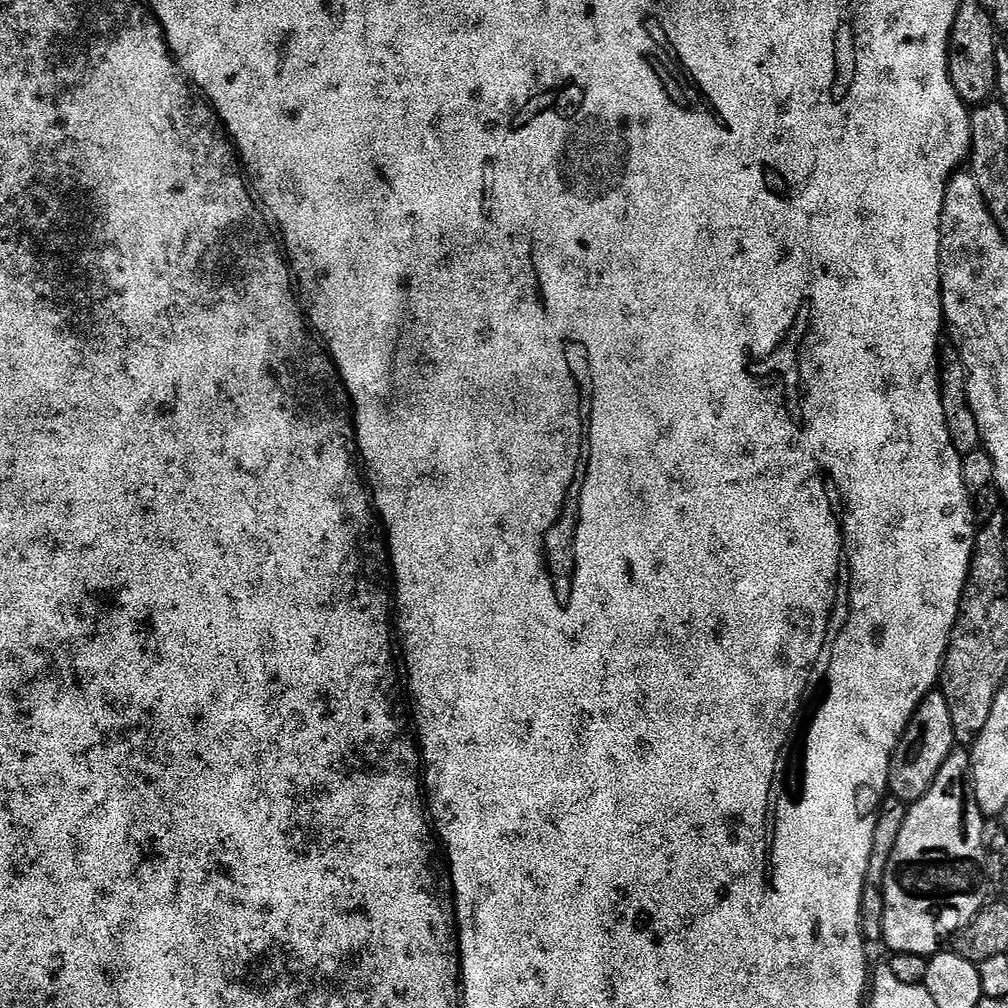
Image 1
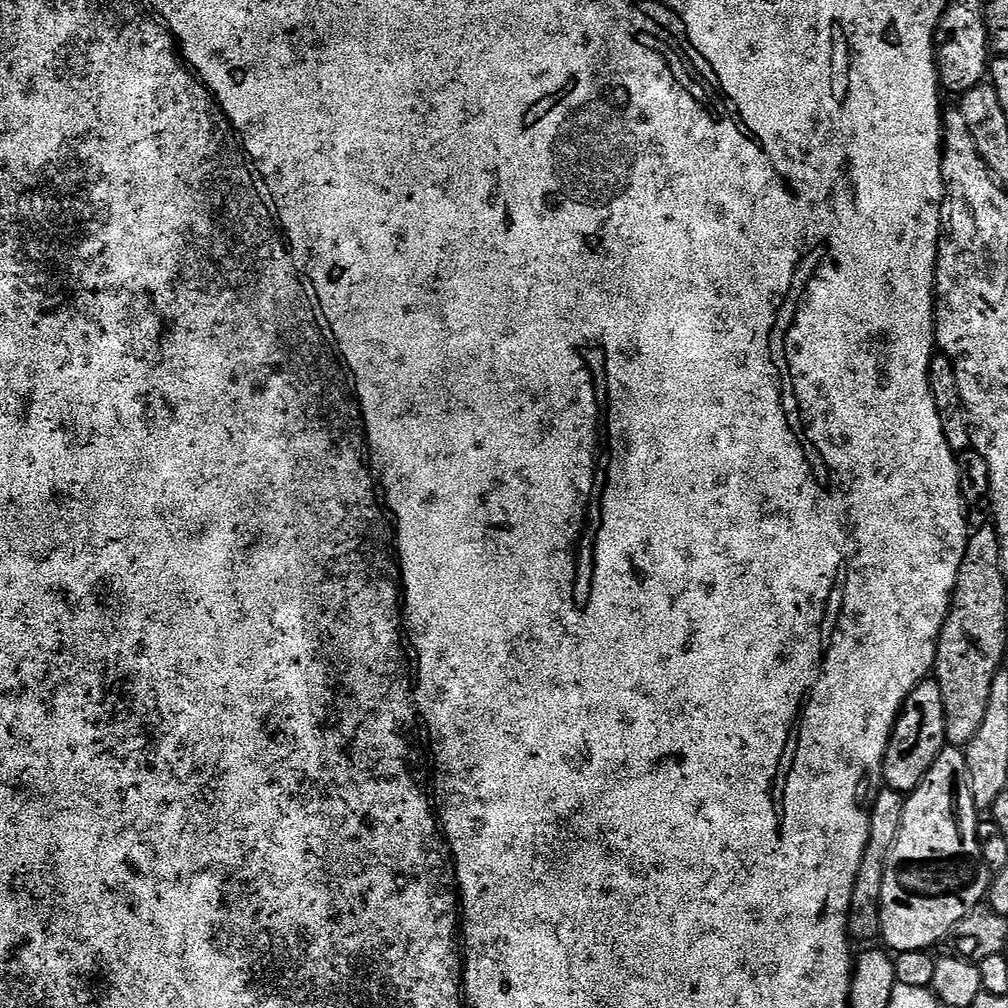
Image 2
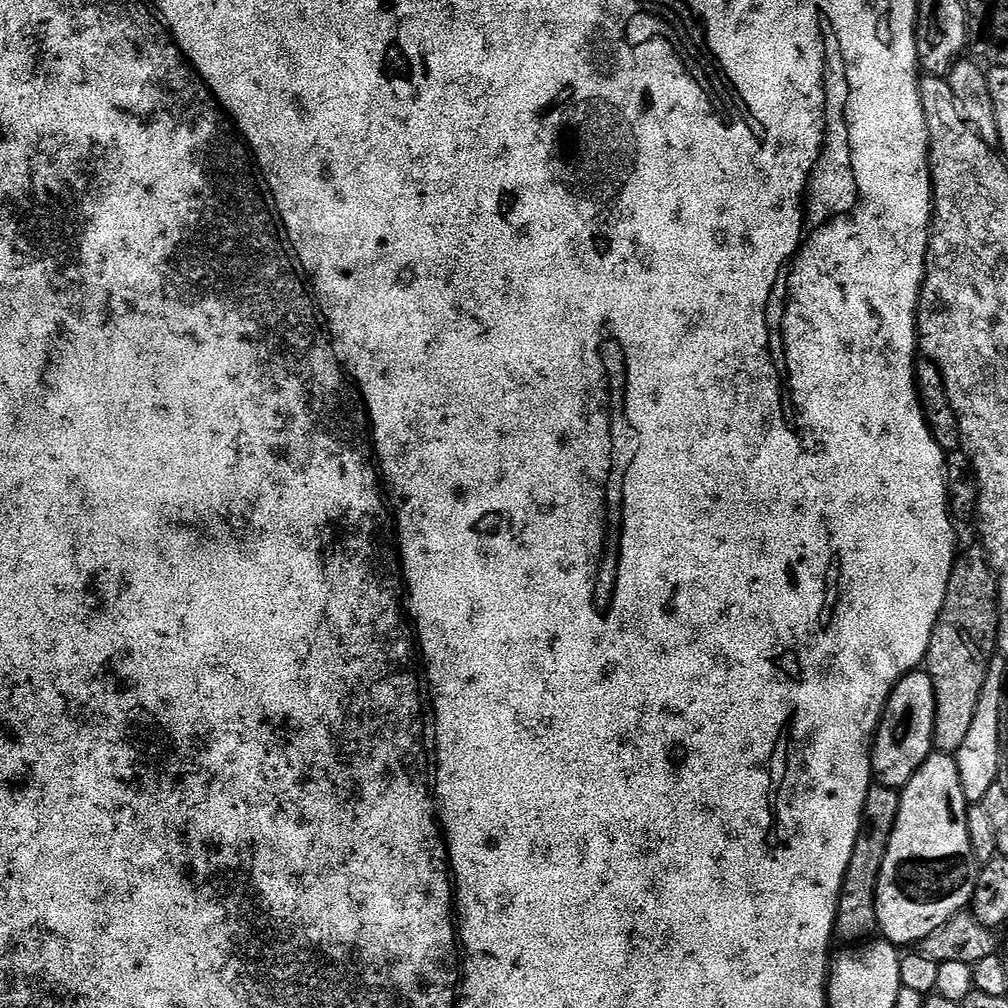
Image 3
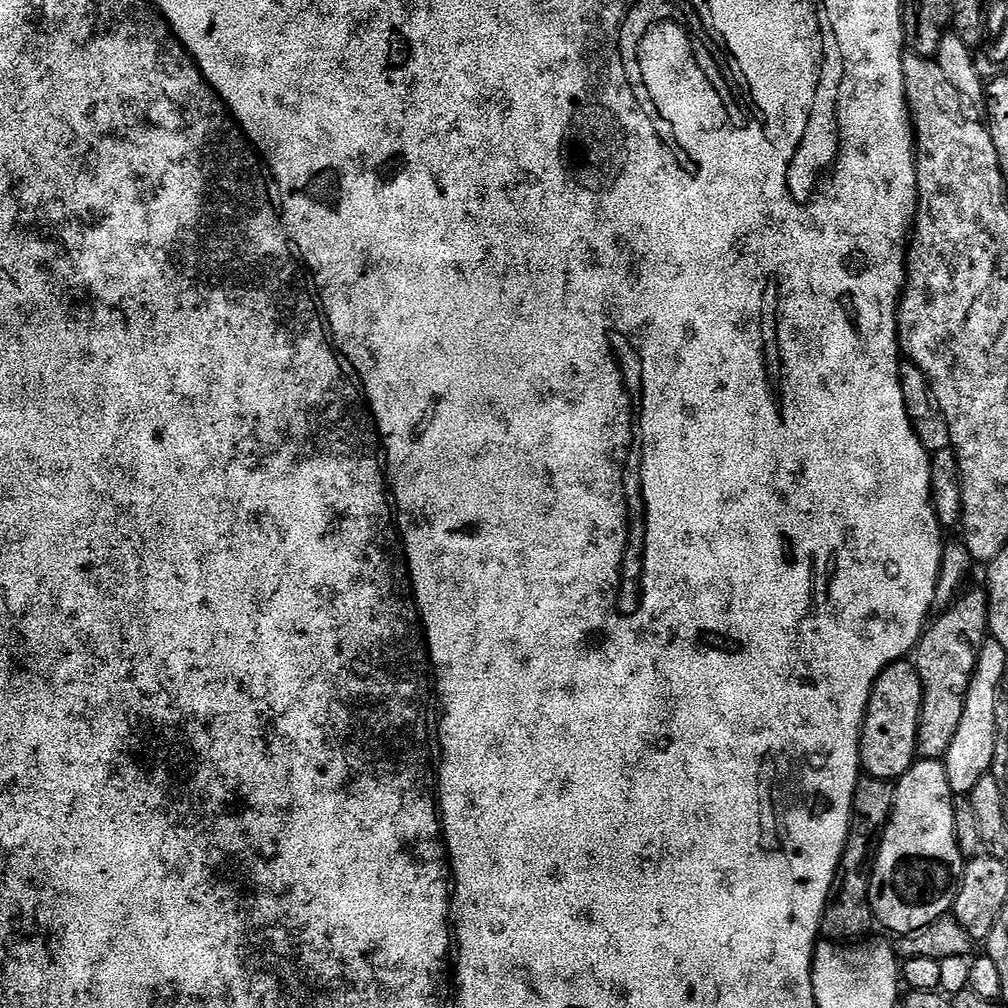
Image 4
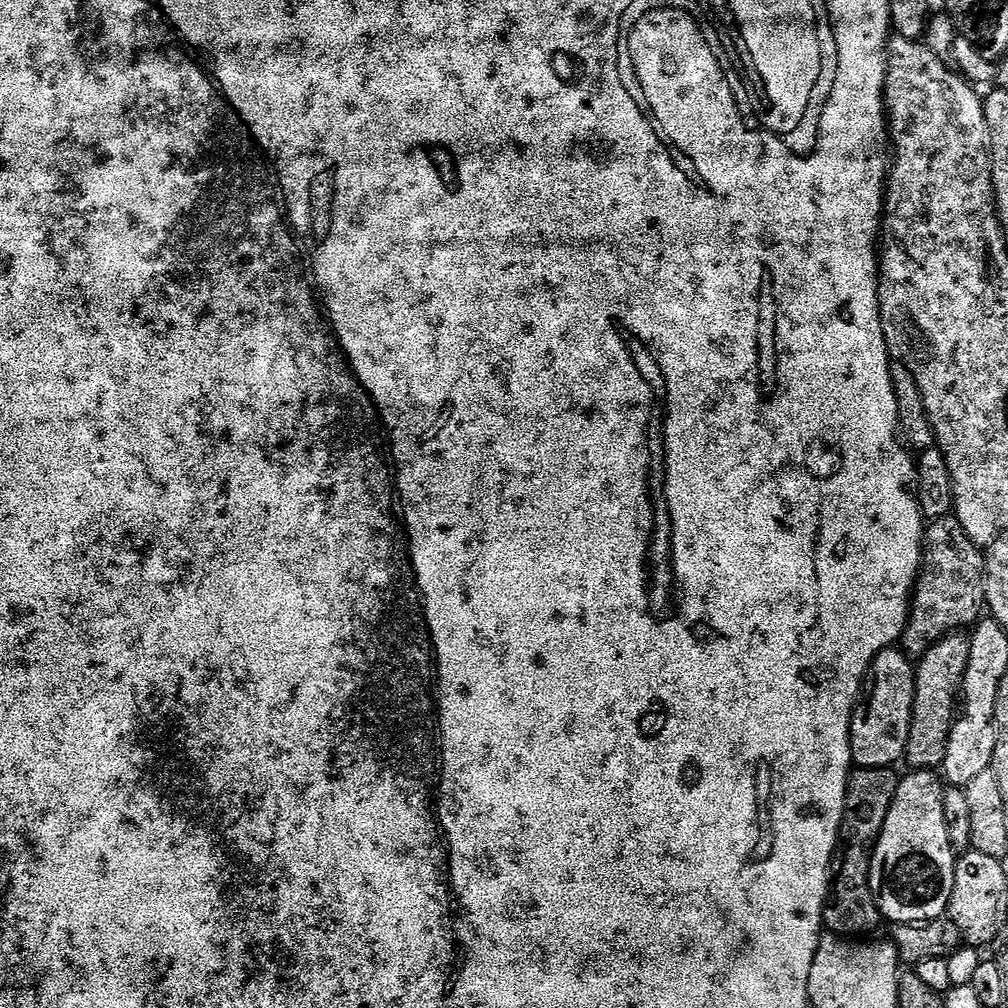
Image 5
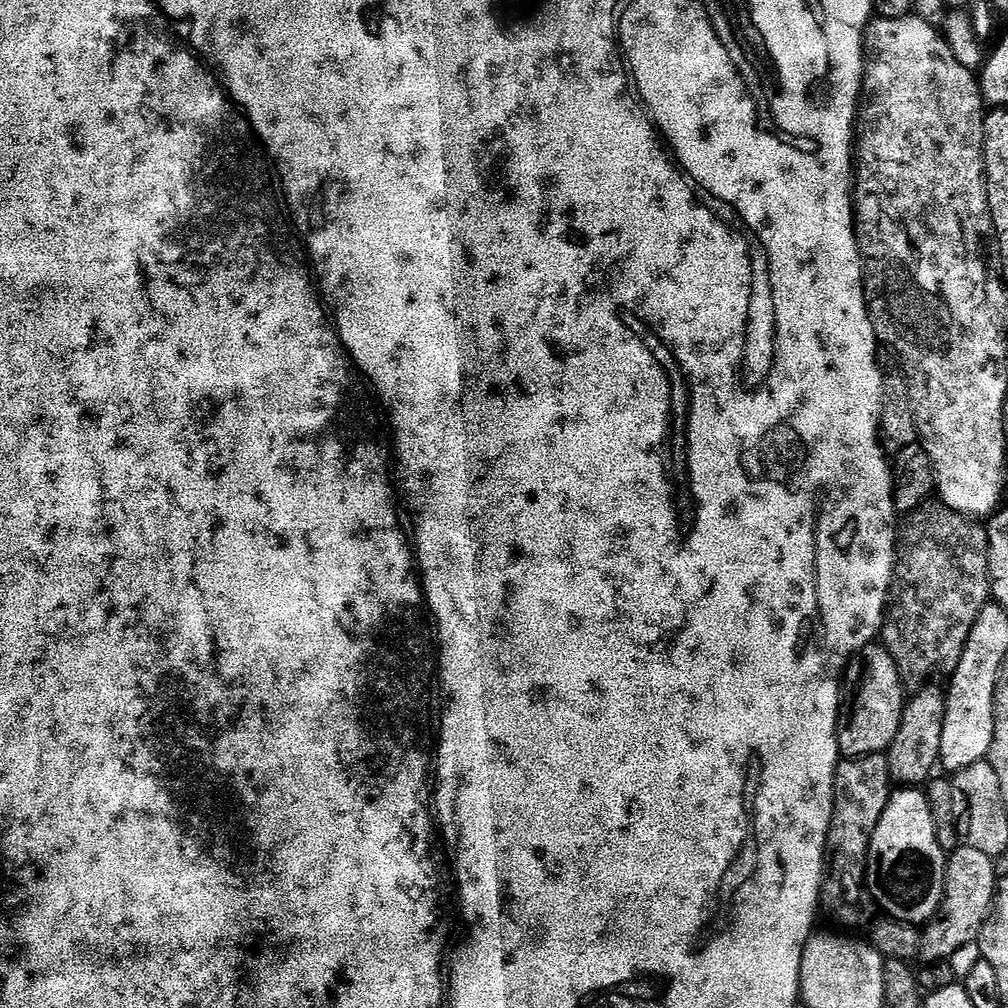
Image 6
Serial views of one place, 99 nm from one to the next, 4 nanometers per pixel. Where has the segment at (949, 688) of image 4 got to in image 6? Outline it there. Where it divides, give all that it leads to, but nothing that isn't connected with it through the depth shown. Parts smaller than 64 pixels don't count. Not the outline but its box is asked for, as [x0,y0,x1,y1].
[887,682,948,786]

